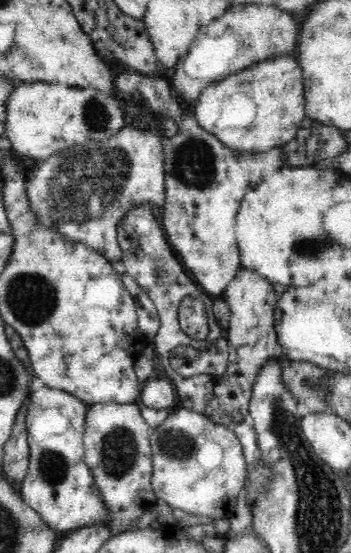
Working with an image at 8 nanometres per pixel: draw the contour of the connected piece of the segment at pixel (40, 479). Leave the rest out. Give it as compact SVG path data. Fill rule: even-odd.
M41 387L31 392L28 412L25 418L29 435L30 456L28 472L26 472L26 476L24 476L24 480L22 480L22 484L20 485L21 495L23 496L24 502L26 502L30 508L38 512L42 520L44 520L50 528L61 533L83 526L104 525L107 521L106 505L102 500L98 487L94 484L90 468L88 468L84 460L83 438L88 408L90 408L88 403L82 402L82 400L76 396L72 396L69 392L64 392L56 388ZM50 410L60 410L60 416L54 414L54 418L66 420L66 422L68 422L68 428L66 428L66 432L62 432L62 434L52 434L52 436L48 436L48 438L36 442L36 440L34 440L34 438L36 438L36 436L34 436L34 434L36 434L36 432L34 432L34 426L36 426L36 424L34 424L34 418L36 418L36 416L48 416Z

